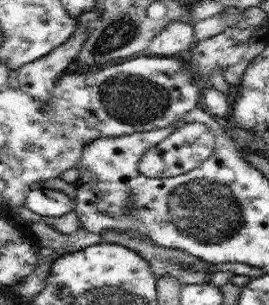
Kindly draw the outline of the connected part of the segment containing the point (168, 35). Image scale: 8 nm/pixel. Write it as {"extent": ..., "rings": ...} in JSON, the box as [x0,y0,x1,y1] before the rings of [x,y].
{"extent":[149,21,195,57],"rings":[[[172,21],[168,23],[161,33],[158,33],[150,44],[149,53],[158,57],[174,57],[189,53],[195,45],[195,29],[193,23],[184,21]]]}

